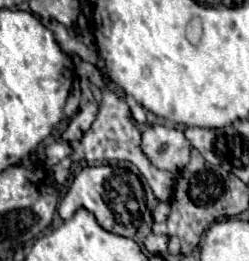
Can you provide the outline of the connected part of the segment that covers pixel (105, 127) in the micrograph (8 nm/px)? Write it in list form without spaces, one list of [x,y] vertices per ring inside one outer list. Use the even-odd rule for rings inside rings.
[[[104,87],[104,93],[102,93],[102,105],[100,105],[100,113],[96,117],[96,121],[92,123],[92,127],[82,135],[82,139],[70,142],[73,153],[54,165],[51,168],[51,178],[53,179],[53,185],[55,189],[59,189],[64,186],[68,180],[70,174],[70,167],[73,162],[78,160],[90,161],[130,161],[138,167],[138,171],[146,177],[148,185],[152,187],[154,195],[158,201],[168,201],[170,195],[172,195],[172,187],[174,187],[174,175],[170,171],[164,171],[164,169],[158,169],[150,163],[150,159],[144,155],[142,147],[140,147],[140,131],[134,127],[134,121],[130,117],[130,109],[124,101],[124,91],[118,89],[116,93],[110,91],[108,87]]]

